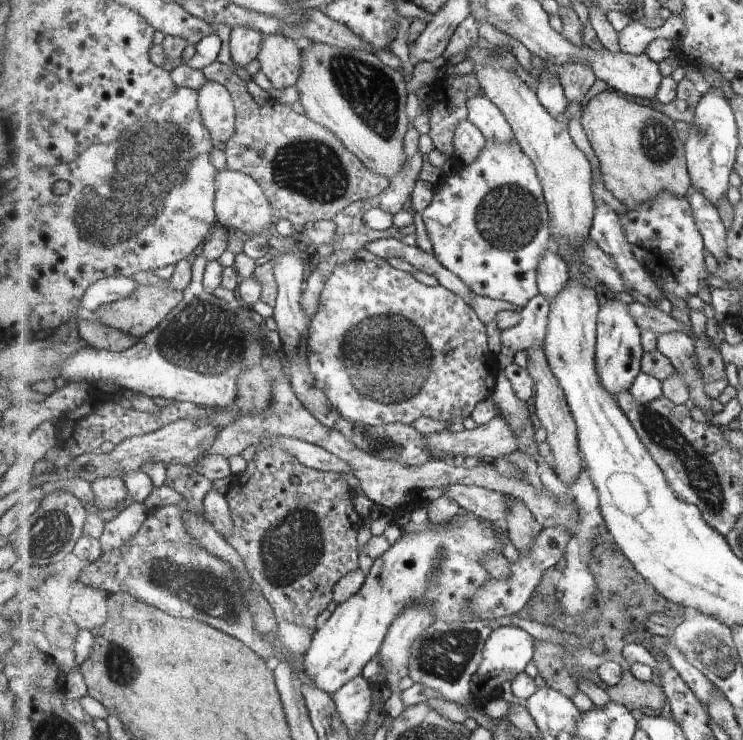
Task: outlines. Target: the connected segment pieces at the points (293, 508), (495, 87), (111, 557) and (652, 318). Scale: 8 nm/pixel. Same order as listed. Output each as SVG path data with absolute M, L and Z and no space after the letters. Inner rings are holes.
M267 446L256 447L256 455L248 462L246 471L240 474L239 483L233 484L229 494L227 495L227 501L231 504L231 517L233 520L233 528L226 535L225 540L239 552L239 556L243 558L251 578L256 583L256 586L263 592L265 598L276 613L276 617L282 620L291 620L291 622L302 623L303 626L309 626L309 628L315 629L317 626L317 618L319 614L324 610L327 610L327 606L331 604L333 600L333 590L335 586L343 579L347 574L359 570L359 532L363 532L363 527L367 524L367 520L363 520L363 516L359 515L359 508L355 508L353 504L353 490L351 486L347 484L347 480L341 476L340 473L333 471L319 471L308 468L301 464L295 456L291 456L287 450L281 450L281 448L267 448Z
M481 40L469 48L465 60L472 60L474 66L472 72L477 76L482 94L503 112L523 151L535 162L550 210L554 249L569 266L571 278L579 280L583 286L594 290L595 282L591 282L589 272L583 270L583 260L579 254L587 244L587 240L591 240L598 210L597 204L595 206L596 200L593 200L593 188L591 188L591 162L583 154L583 150L579 150L577 144L573 142L567 119L555 120L555 117L551 116L545 108L545 103L539 101L537 91L531 90L515 72L501 66L500 54L501 49Z
M183 505L159 508L158 511L149 515L149 519L143 524L142 531L131 542L127 542L115 552L105 553L96 562L89 563L81 571L79 579L85 586L104 589L109 595L129 592L146 604L158 606L170 616L202 621L245 642L247 646L261 653L263 658L273 657L269 637L261 634L259 628L255 628L249 600L241 588L239 572L233 568L233 564L224 562L223 558L211 554L195 536L190 535L188 530Z
M635 301L629 305L631 308L631 316L635 318L635 322L639 324L642 330L654 331L658 336L662 333L674 331L686 332L692 336L692 328L686 326L680 320L676 320L671 314L665 314L658 307L647 306Z

